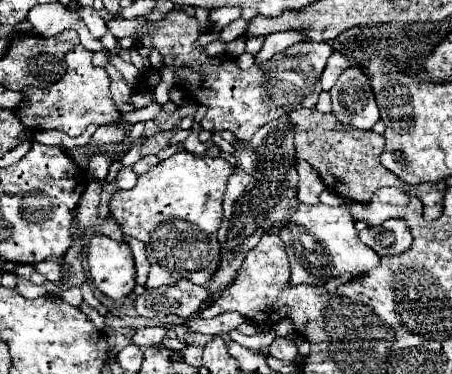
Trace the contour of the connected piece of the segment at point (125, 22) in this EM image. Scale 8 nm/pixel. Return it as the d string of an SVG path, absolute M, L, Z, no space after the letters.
M113 19L107 27L115 37L127 37L137 29L137 19Z

